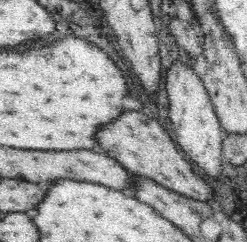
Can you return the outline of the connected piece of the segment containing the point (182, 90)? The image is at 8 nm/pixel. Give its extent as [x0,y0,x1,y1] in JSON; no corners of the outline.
[166,61,223,179]

